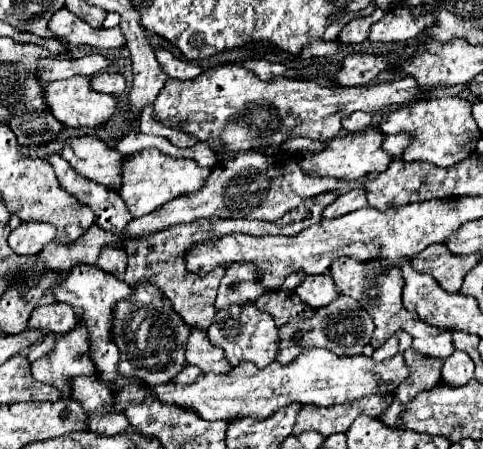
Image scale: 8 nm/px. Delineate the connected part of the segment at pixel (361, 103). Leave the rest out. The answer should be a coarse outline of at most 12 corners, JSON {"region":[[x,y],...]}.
{"region":[[240,65],[168,79],[152,117],[214,153],[326,143],[354,111],[428,93]]}

